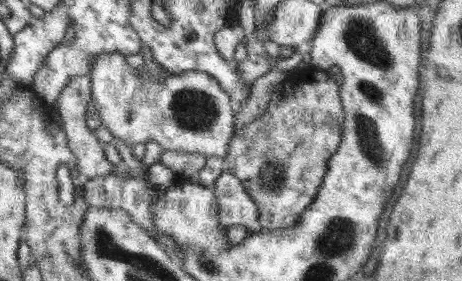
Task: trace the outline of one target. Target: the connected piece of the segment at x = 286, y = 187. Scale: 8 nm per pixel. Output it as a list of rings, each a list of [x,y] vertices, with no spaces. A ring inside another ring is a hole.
[[[312,65],[300,67],[294,74],[292,73],[289,78],[281,82],[274,89],[273,95],[266,105],[266,110],[257,119],[254,119],[251,123],[243,124],[234,133],[234,137],[231,139],[228,148],[228,153],[224,158],[224,163],[226,164],[228,172],[234,177],[237,177],[237,180],[241,181],[242,186],[246,189],[250,197],[253,198],[253,202],[256,204],[260,214],[258,221],[264,229],[293,227],[298,222],[301,214],[305,212],[305,209],[313,203],[313,199],[321,187],[329,159],[337,152],[342,139],[341,135],[342,129],[344,128],[344,111],[341,105],[339,86],[339,78],[331,76],[326,70],[319,70],[317,67]]]

